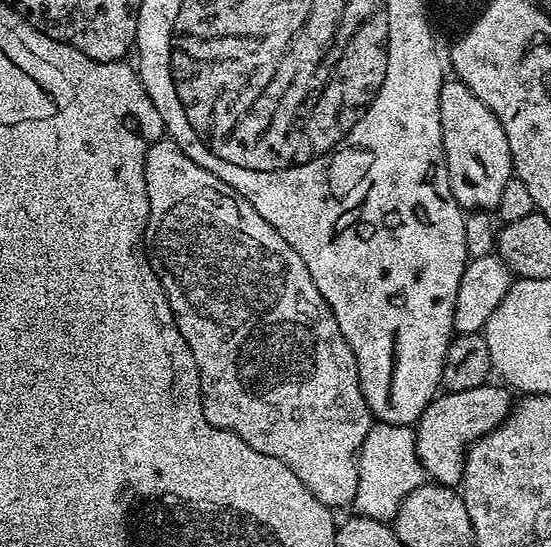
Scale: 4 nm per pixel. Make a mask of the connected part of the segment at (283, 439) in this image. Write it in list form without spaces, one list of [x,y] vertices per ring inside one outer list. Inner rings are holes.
[[[170,138],[151,141],[146,154],[146,194],[150,198],[150,214],[144,235],[144,243],[148,254],[148,261],[154,274],[162,282],[166,290],[166,298],[170,302],[170,310],[174,314],[174,322],[186,338],[186,346],[190,346],[190,354],[194,354],[194,362],[198,366],[200,375],[200,393],[202,394],[202,410],[206,414],[206,422],[210,426],[230,430],[246,442],[246,446],[254,446],[258,454],[270,454],[270,458],[278,458],[278,462],[286,462],[294,474],[322,502],[327,508],[339,510],[355,505],[356,491],[358,490],[358,462],[360,447],[366,442],[374,423],[374,417],[366,398],[360,389],[360,375],[358,362],[354,358],[354,350],[342,338],[342,330],[338,330],[338,322],[322,294],[318,294],[318,286],[314,286],[314,278],[310,278],[310,270],[306,270],[306,262],[298,258],[298,250],[250,206],[250,202],[242,194],[238,194],[229,184],[222,182],[210,170],[202,170],[198,162],[186,158],[182,150]]]

